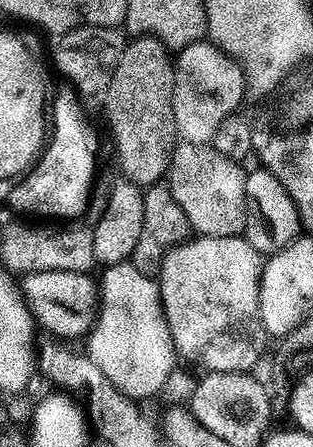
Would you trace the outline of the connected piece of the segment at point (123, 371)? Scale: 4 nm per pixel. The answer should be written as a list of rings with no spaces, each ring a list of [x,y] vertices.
[[[130,261],[108,267],[102,273],[104,275],[99,292],[99,314],[89,332],[85,351],[121,394],[136,401],[144,401],[143,399],[157,394],[166,385],[171,370],[177,364],[173,337],[165,321],[163,303],[159,300],[159,284],[154,278],[141,273]]]

